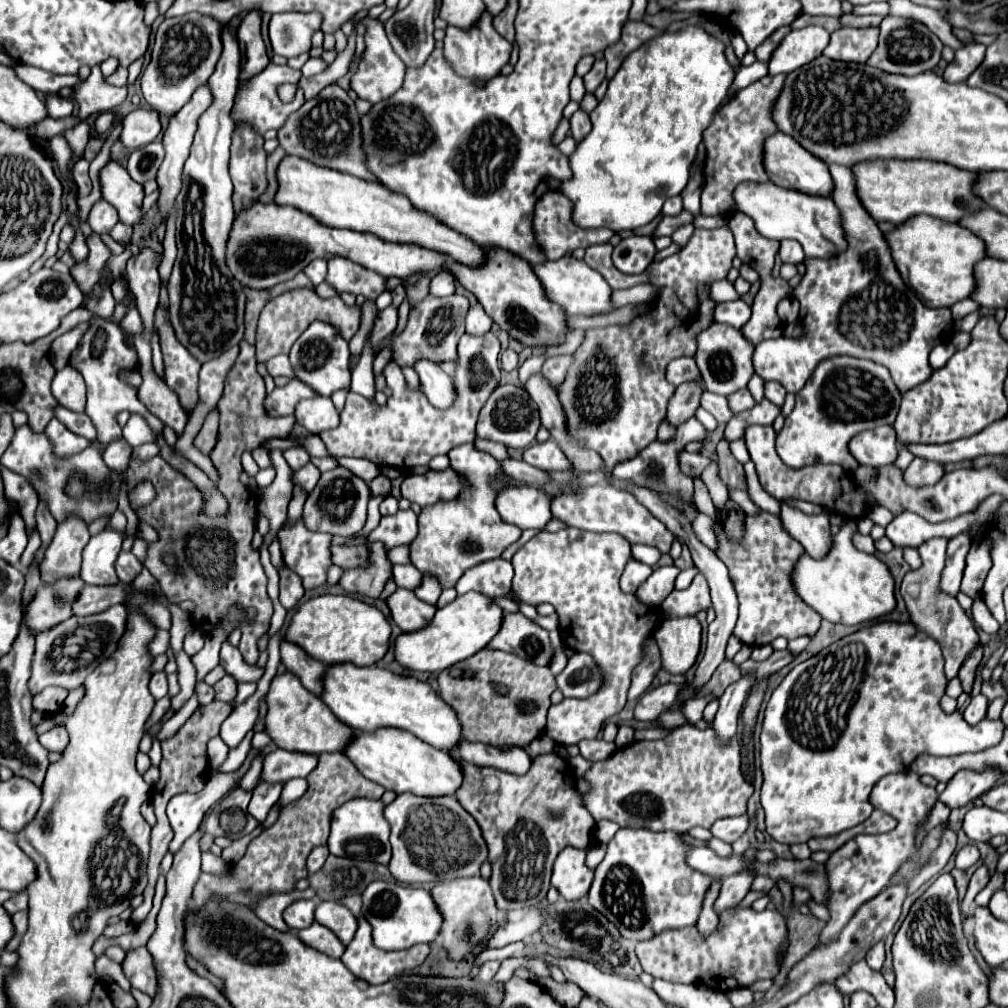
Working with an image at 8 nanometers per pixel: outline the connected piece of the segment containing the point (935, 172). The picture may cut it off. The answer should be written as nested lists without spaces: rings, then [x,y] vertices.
[[[877,158],[857,162],[855,166],[851,166],[851,172],[855,174],[859,202],[863,202],[863,208],[877,222],[901,224],[913,214],[929,214],[947,222],[959,222],[961,216],[973,214],[985,206],[971,192],[975,174],[945,162]]]

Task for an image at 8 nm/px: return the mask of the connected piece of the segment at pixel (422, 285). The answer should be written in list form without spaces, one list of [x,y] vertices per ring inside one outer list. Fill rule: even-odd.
[[[421,274],[419,280],[415,282],[415,286],[407,286],[411,306],[415,306],[419,300],[423,300],[429,294],[429,280],[431,280],[431,274]]]

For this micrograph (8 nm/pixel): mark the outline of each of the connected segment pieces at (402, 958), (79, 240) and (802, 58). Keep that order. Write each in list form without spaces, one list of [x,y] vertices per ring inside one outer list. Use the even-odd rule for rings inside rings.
[[[359,918],[359,928],[355,932],[355,938],[347,944],[343,956],[341,956],[341,962],[361,980],[369,982],[369,984],[383,984],[387,982],[389,978],[405,972],[405,970],[411,970],[419,964],[423,964],[423,960],[427,958],[429,954],[429,946],[427,944],[417,944],[413,948],[407,948],[407,950],[397,950],[397,952],[385,952],[385,950],[379,950],[375,944],[373,944],[373,938],[371,938],[371,924],[365,920],[365,918]]]
[[[73,220],[71,222],[71,226],[73,228],[77,228],[77,236],[75,236],[75,240],[73,240],[73,244],[69,246],[69,252],[73,254],[73,258],[75,258],[75,262],[81,262],[83,258],[87,258],[87,244],[85,244],[85,236],[81,234],[81,230],[79,230],[79,224]]]
[[[807,26],[801,30],[791,30],[781,46],[773,52],[769,60],[769,74],[789,74],[805,64],[809,64],[815,56],[819,56],[829,42],[829,32],[821,26]]]

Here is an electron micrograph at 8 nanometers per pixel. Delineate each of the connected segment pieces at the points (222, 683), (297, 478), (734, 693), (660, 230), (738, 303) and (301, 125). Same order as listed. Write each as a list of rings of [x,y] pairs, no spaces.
[[[229,676],[221,678],[213,688],[215,688],[215,700],[229,700],[231,702],[231,698],[235,698],[235,692],[237,692],[237,684]]]
[[[311,462],[293,472],[293,484],[301,486],[305,492],[311,492],[315,488],[317,480],[319,480],[319,470]]]
[[[743,676],[739,682],[731,684],[719,698],[719,710],[715,714],[711,728],[715,728],[715,734],[721,740],[721,744],[731,742],[737,734],[737,718],[751,682],[753,682],[751,676]]]
[[[687,212],[675,216],[675,218],[671,218],[671,216],[663,216],[661,222],[657,224],[657,228],[653,230],[651,236],[653,236],[653,238],[659,238],[659,236],[671,236],[673,230],[675,230],[677,226],[681,226],[681,224],[689,224],[689,222],[693,222],[693,216],[687,214]]]
[[[739,298],[733,302],[721,302],[715,308],[715,322],[725,322],[733,328],[743,328],[751,318],[751,308]]]
[[[329,84],[319,92],[319,96],[307,100],[299,110],[295,110],[287,118],[285,126],[277,130],[277,140],[287,154],[301,156],[317,166],[347,172],[363,180],[375,178],[365,166],[365,154],[361,148],[361,124],[355,104],[337,84]]]

